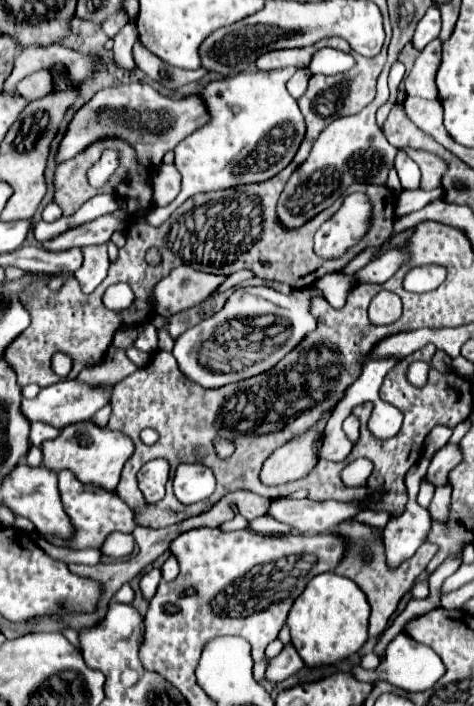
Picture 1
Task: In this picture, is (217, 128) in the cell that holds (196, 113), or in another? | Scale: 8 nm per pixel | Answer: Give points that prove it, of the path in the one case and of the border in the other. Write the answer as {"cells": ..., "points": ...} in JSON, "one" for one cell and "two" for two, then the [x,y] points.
{"cells":"two","points":[[173,151],[179,145],[179,142],[182,142],[187,136],[194,134],[195,130],[206,126],[211,121],[207,103],[200,93]]}

